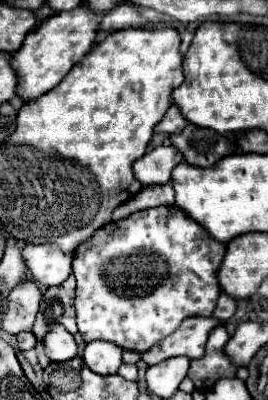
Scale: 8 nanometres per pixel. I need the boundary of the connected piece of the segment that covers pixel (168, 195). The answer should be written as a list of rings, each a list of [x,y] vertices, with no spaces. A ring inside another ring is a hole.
[[[171,183],[143,187],[141,193],[133,195],[129,201],[125,201],[123,205],[119,205],[113,211],[113,221],[121,221],[135,211],[143,211],[143,209],[151,209],[151,207],[159,207],[159,205],[173,205],[173,199],[175,197],[173,197]]]

